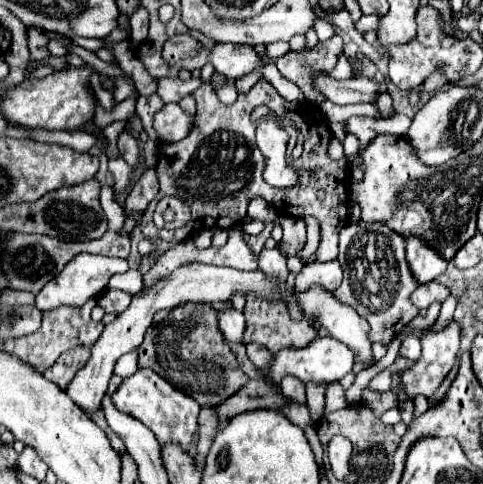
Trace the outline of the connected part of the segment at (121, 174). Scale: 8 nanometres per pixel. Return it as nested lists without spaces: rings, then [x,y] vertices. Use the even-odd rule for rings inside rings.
[[[119,157],[119,159],[111,159],[111,161],[109,161],[109,171],[111,171],[113,179],[115,179],[115,185],[113,185],[115,195],[119,195],[119,193],[127,191],[133,169],[131,169],[127,163],[123,163],[123,159]]]

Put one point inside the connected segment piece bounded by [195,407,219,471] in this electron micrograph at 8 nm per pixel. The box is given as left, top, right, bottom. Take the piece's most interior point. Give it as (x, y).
(208, 423)

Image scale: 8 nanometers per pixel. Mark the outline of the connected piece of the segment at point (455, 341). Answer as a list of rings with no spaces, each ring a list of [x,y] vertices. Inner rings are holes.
[[[455,321],[449,323],[449,327],[445,331],[431,333],[427,337],[423,337],[421,345],[423,345],[423,355],[419,357],[419,361],[415,363],[415,367],[411,367],[409,371],[401,371],[401,383],[403,383],[403,389],[405,389],[405,393],[409,397],[415,397],[419,393],[425,395],[425,397],[431,397],[433,391],[443,381],[443,377],[449,373],[449,369],[455,363],[457,351],[459,351],[459,325]]]

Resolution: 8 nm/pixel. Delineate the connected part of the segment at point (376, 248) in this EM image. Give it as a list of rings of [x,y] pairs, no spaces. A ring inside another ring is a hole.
[[[347,223],[339,235],[339,263],[343,267],[343,283],[335,289],[335,297],[359,311],[371,325],[371,339],[389,343],[397,329],[403,329],[417,317],[417,309],[411,305],[409,295],[419,287],[405,259],[405,237],[391,231],[385,223]],[[383,261],[387,273],[383,273]]]

